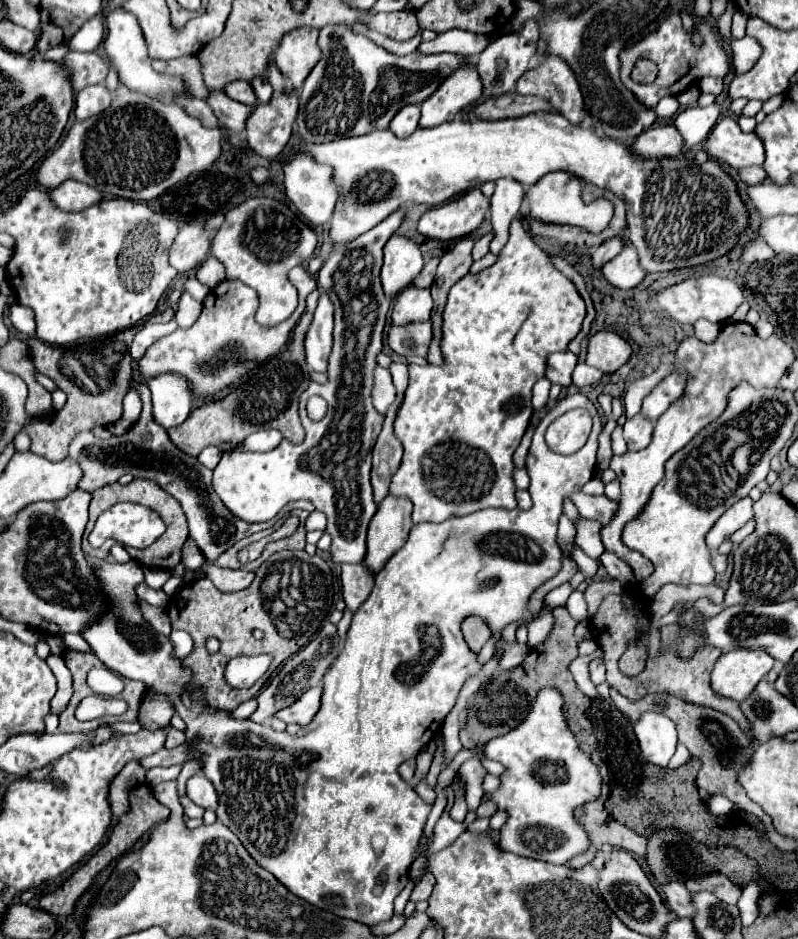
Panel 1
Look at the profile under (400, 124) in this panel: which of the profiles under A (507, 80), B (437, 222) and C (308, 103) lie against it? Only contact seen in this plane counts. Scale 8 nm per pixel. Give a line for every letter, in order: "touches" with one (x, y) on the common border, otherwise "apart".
A: apart
B: apart
C: touches (399, 110)

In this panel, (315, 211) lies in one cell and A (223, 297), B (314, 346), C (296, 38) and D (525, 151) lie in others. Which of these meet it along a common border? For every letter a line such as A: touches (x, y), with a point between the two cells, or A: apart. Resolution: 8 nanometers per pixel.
A: apart
B: apart
C: apart
D: touches (332, 178)

